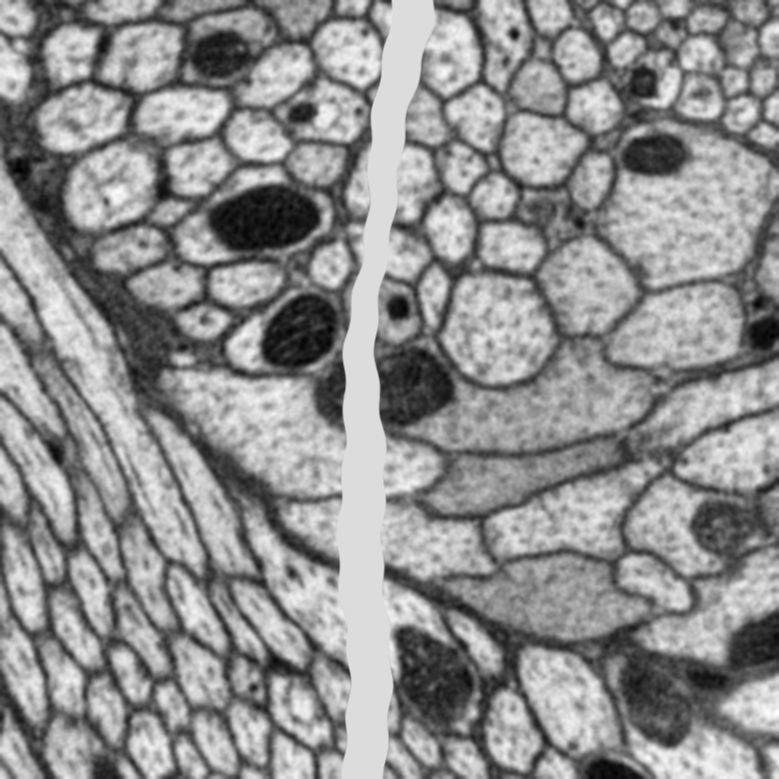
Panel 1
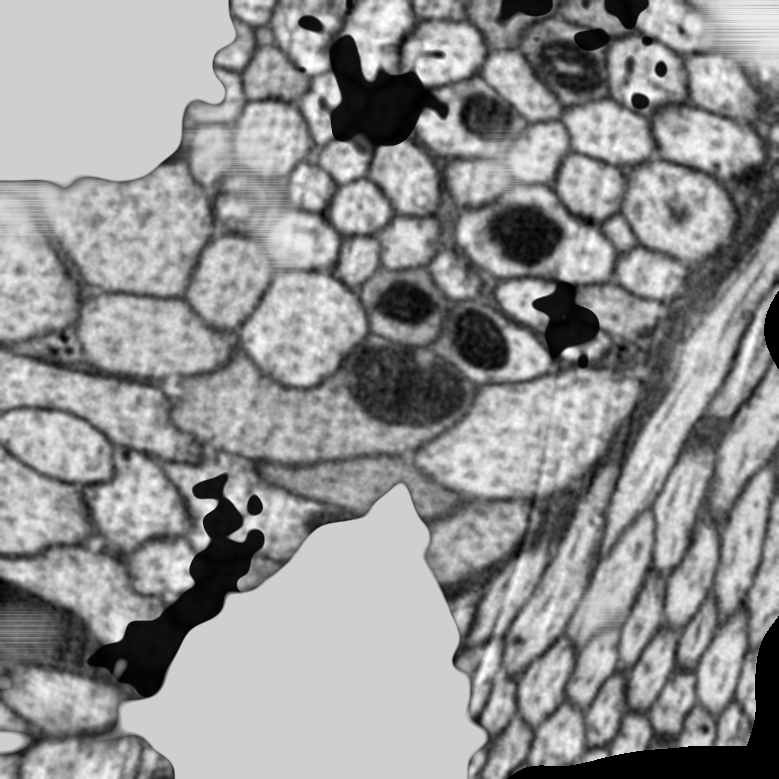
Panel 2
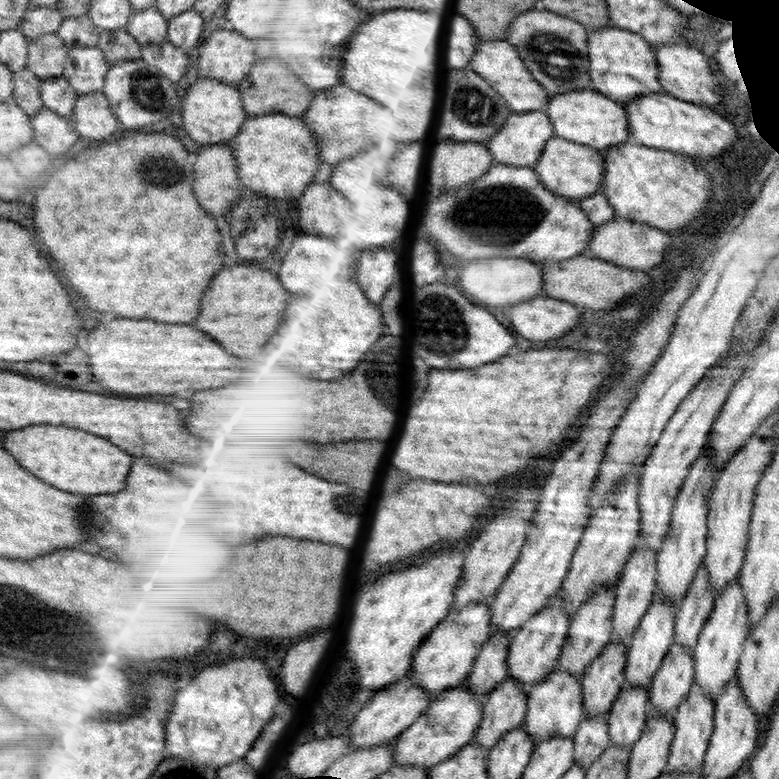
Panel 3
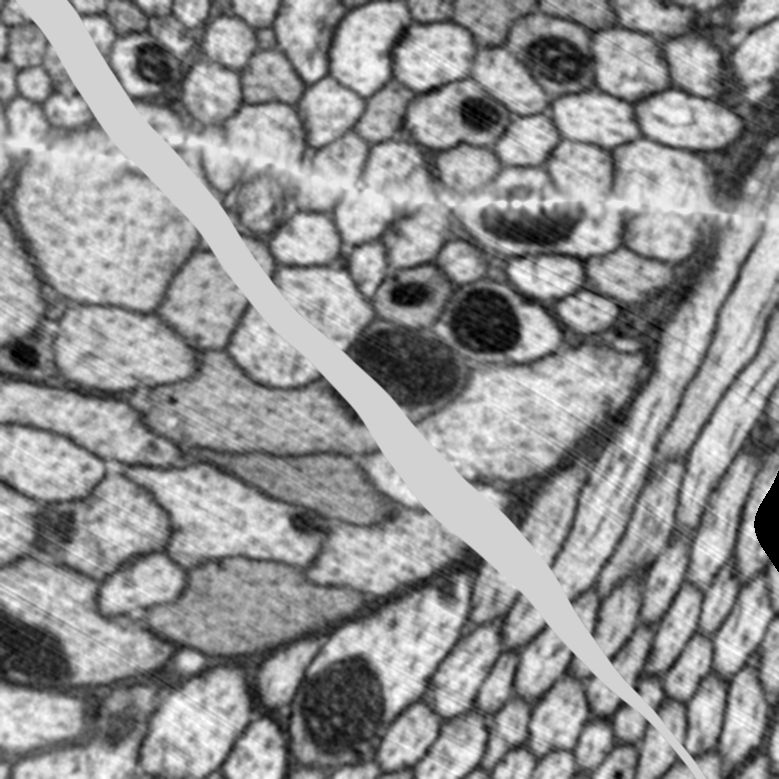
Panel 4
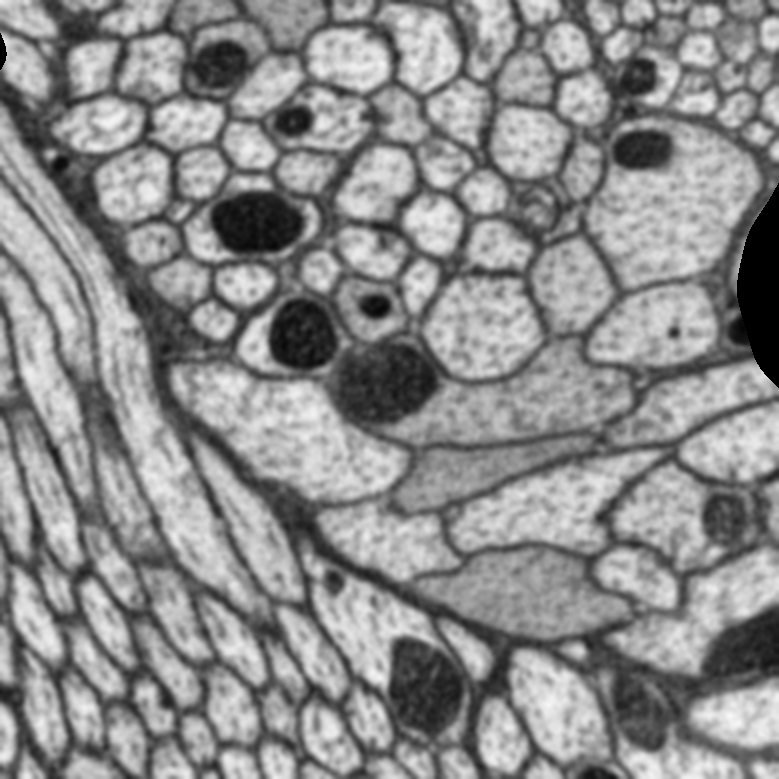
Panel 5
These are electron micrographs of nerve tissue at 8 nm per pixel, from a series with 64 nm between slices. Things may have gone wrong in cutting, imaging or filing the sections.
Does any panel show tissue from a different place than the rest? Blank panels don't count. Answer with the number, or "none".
none

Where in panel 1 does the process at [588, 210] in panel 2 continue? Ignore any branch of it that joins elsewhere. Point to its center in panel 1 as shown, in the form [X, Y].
[194, 170]

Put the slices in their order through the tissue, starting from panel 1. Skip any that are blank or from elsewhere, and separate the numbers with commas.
1, 5, 4, 3, 2

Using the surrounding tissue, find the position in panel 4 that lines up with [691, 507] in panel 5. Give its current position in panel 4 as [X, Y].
[93, 520]

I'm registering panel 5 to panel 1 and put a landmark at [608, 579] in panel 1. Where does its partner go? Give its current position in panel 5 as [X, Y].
[593, 573]

